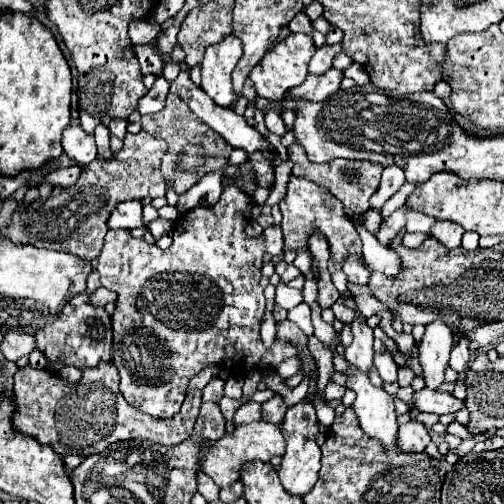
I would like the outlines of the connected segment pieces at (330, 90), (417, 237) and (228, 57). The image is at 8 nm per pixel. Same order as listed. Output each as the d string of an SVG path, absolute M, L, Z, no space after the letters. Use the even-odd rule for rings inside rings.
M329 69L325 75L307 75L307 79L289 89L289 99L305 99L305 101L325 101L329 95L337 93L341 85L343 73L339 69Z
M422 232L405 233L403 235L403 245L409 247L409 249L419 249L423 245L423 241L427 238L428 235Z
M229 35L221 43L209 45L201 63L201 89L221 107L235 101L231 87L231 71L241 57L241 41Z

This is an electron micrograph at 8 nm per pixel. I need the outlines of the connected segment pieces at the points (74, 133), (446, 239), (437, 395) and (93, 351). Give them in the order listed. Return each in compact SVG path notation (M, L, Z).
M67 127L61 139L63 151L69 159L77 161L79 167L89 165L97 157L97 145L93 135L87 135L83 127Z
M439 220L427 234L441 241L448 249L454 249L461 246L463 228L455 222Z
M427 387L415 393L415 403L417 403L419 411L427 411L427 413L435 413L435 415L455 413L465 407L465 401L453 397L449 391L427 389Z
M81 293L73 297L61 311L59 319L51 325L45 325L39 329L37 337L37 349L41 349L49 361L53 359L65 359L67 365L75 365L79 369L95 367L99 361L109 361L113 353L113 327L111 317L105 309L93 307L87 301L87 293Z

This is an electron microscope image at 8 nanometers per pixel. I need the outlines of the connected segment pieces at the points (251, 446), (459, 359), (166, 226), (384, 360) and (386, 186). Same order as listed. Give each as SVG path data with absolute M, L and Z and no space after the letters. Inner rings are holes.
M257 421L249 425L237 425L231 435L221 437L219 441L213 441L213 447L209 449L207 455L199 455L199 463L203 465L203 471L219 485L219 487L231 487L233 483L239 481L239 473L243 465L251 461L271 461L275 455L285 453L285 439L281 435L281 429L273 423Z
M459 337L457 347L453 347L453 351L451 351L451 361L449 361L449 365L451 365L457 373L461 373L461 371L467 369L469 357L471 357L471 353L469 353L469 341L467 341L467 337Z
M155 219L155 221L151 221L151 223L147 225L147 229L153 233L155 239L159 239L159 237L163 237L165 233L173 231L173 221L167 221L167 219Z
M375 339L375 367L385 383L397 383L397 365L393 363L393 357L385 349L383 341Z
M389 165L383 169L383 177L381 177L381 185L377 189L377 193L373 195L371 201L371 209L381 209L385 205L385 201L405 183L405 169L399 165Z

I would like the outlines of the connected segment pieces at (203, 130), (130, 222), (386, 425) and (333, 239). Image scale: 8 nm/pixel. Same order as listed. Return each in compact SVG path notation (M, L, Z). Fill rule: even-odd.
M169 93L167 95L167 103L165 103L165 107L159 111L159 113L151 113L151 115L143 115L141 117L141 127L147 131L147 133L151 133L153 137L157 137L157 139L163 139L165 143L167 143L167 153L163 155L163 163L161 163L160 170L163 173L163 177L165 177L165 181L167 181L167 185L169 187L173 187L173 191L179 195L179 187L175 187L175 177L171 175L173 173L173 165L171 165L171 161L175 161L175 155L187 145L187 143L201 143L201 145L205 145L209 151L213 151L213 157L223 157L223 159L229 159L229 155L231 155L231 151L233 151L233 147L217 133L217 131L213 131L213 129L209 129L209 125L205 125L199 117L195 117L193 113L191 113L191 109L177 97L177 95L173 95L173 93Z
M131 199L125 203L119 203L117 209L111 213L109 221L107 221L109 229L135 229L135 227L143 227L141 221L141 201L139 199Z
M355 367L347 371L347 389L353 389L357 393L353 411L357 413L365 435L381 441L385 449L397 451L399 423L393 397L387 391L373 387L369 377Z
M291 175L291 181L287 185L287 197L279 203L279 209L283 215L283 223L281 223L283 239L285 239L283 251L293 251L293 253L305 251L311 255L309 237L313 233L321 233L329 243L329 253L337 267L341 267L349 255L361 255L361 237L353 221L345 217L341 201L329 189Z

